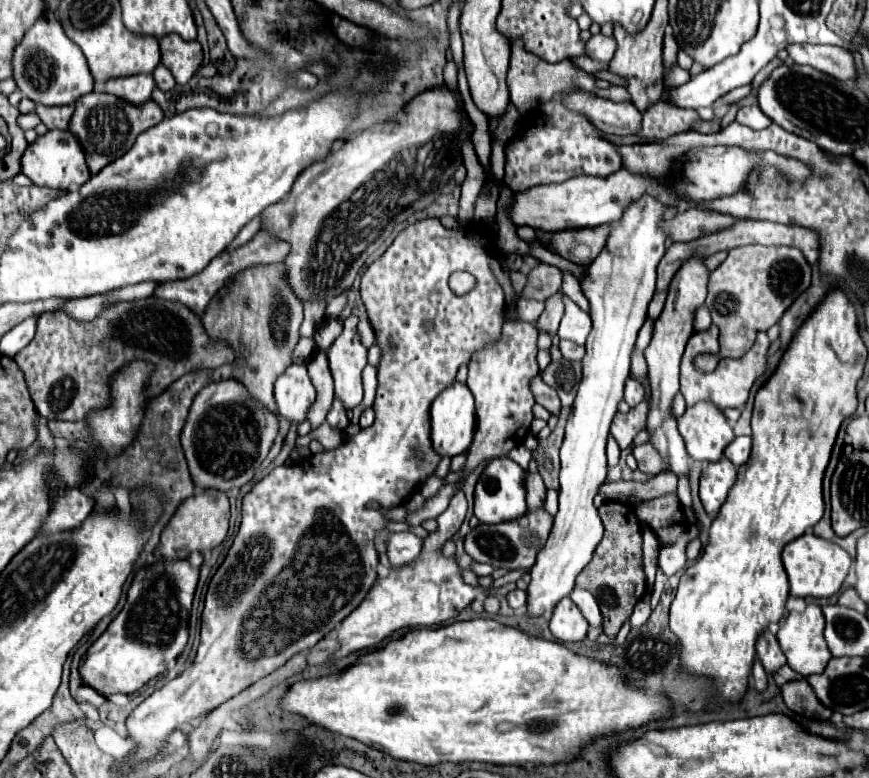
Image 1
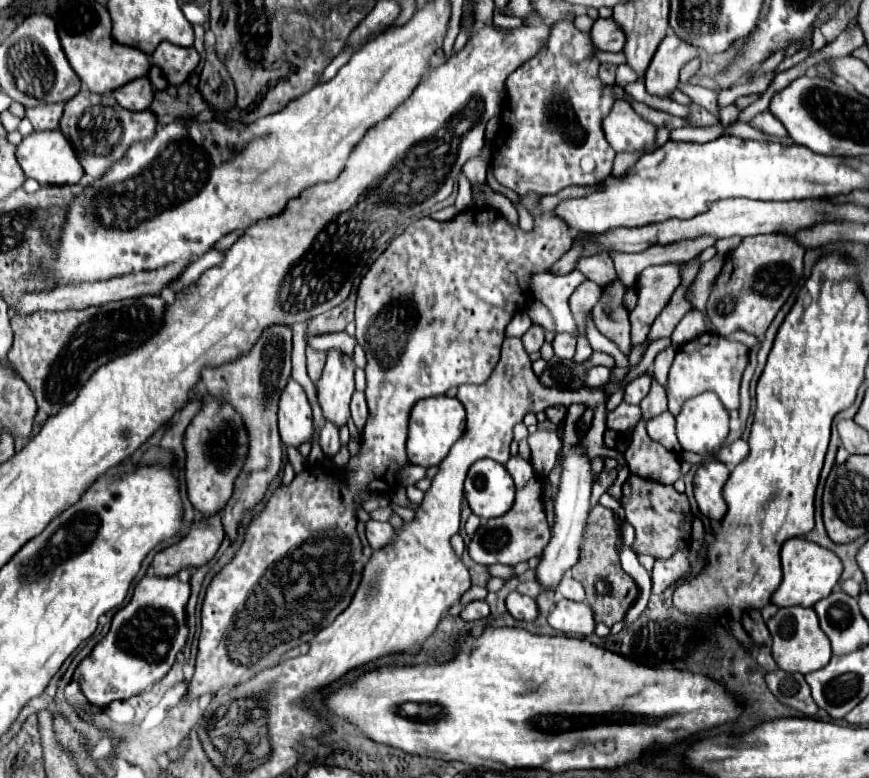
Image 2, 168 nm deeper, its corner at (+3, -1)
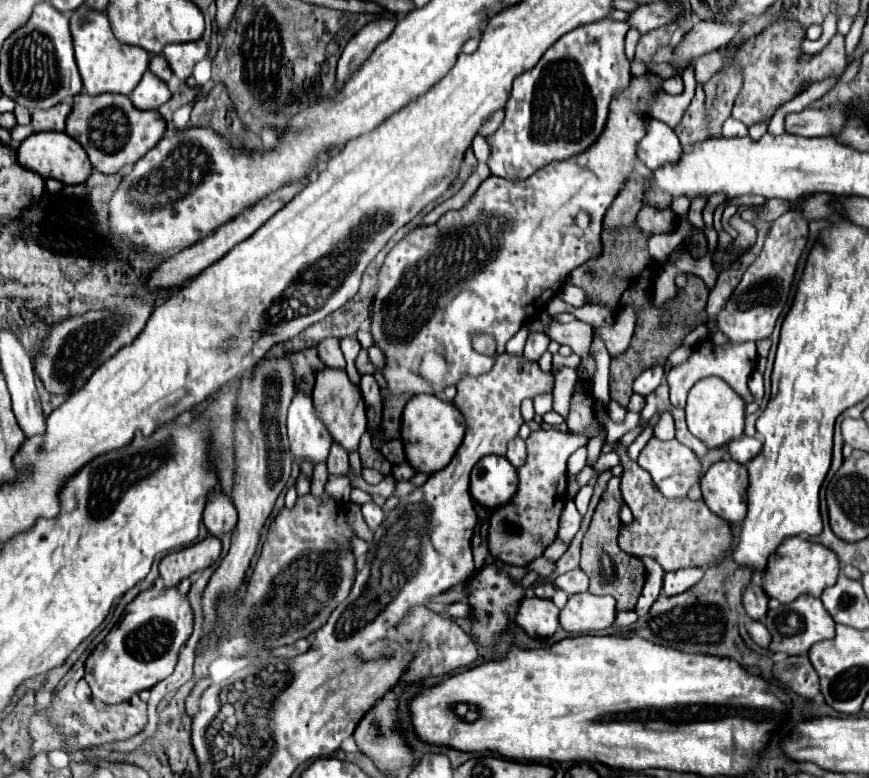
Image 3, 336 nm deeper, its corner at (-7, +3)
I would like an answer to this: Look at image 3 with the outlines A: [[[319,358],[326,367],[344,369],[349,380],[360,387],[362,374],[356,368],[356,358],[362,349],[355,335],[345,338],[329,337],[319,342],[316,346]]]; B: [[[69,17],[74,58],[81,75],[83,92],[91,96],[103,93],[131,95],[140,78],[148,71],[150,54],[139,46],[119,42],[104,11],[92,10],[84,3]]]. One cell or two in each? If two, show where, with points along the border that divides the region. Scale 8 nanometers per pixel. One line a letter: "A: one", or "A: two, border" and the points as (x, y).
A: two, border (340, 339), (339, 347), (345, 360), (344, 369)
B: one

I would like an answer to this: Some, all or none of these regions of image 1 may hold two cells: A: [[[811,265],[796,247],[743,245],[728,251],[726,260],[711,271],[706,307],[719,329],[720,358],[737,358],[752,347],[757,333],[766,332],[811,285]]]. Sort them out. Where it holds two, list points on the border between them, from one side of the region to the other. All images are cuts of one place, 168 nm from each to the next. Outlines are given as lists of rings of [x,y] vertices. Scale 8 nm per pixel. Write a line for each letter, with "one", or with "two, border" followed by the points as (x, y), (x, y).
A: one

